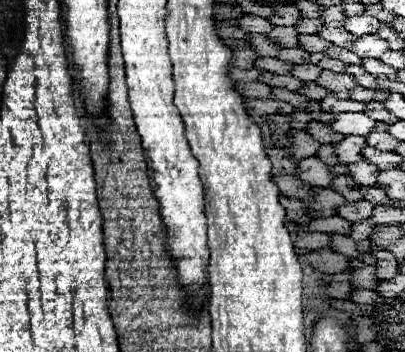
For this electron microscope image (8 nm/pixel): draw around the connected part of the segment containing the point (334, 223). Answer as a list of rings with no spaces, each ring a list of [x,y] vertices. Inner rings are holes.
[[[329,216],[329,218],[317,218],[309,224],[309,232],[325,232],[325,234],[347,234],[349,232],[349,222],[339,218],[339,216]]]

